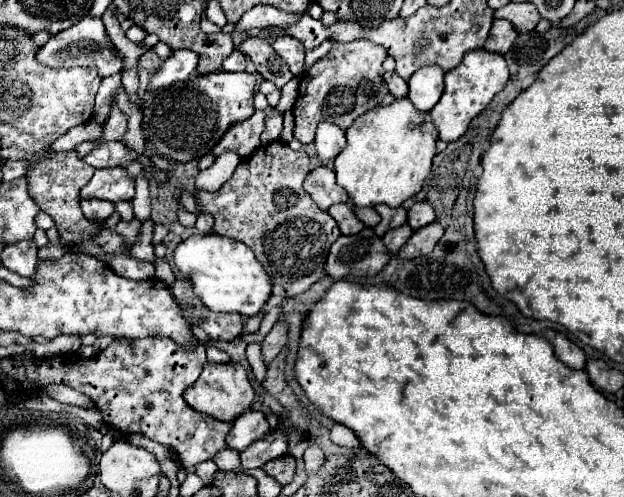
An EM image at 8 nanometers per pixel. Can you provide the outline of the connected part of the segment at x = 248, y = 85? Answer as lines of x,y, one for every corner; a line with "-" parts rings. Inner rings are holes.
210,72
196,80
176,82
160,90
142,108
142,128
146,140
170,162
190,162
202,158
218,144
232,124
248,120
254,114
256,74
250,72

